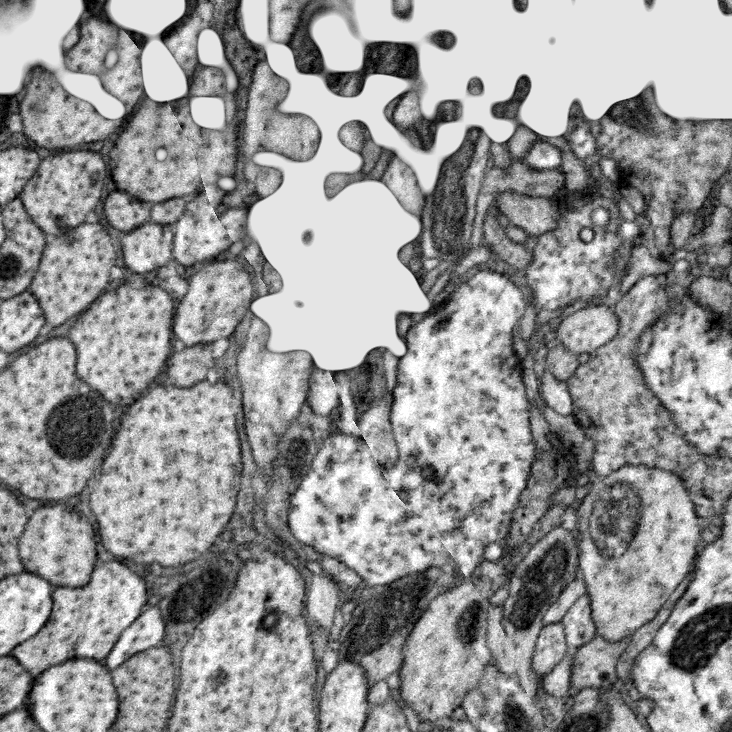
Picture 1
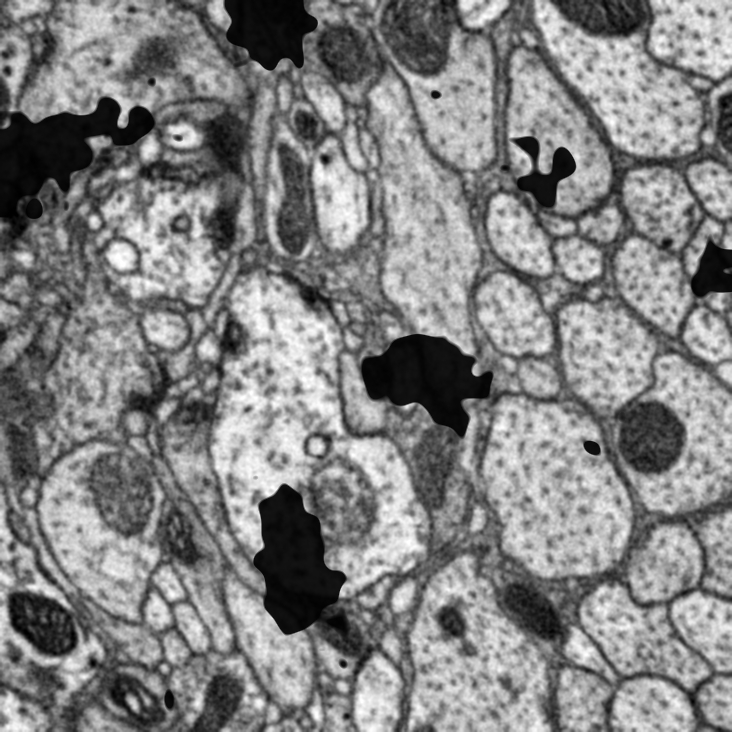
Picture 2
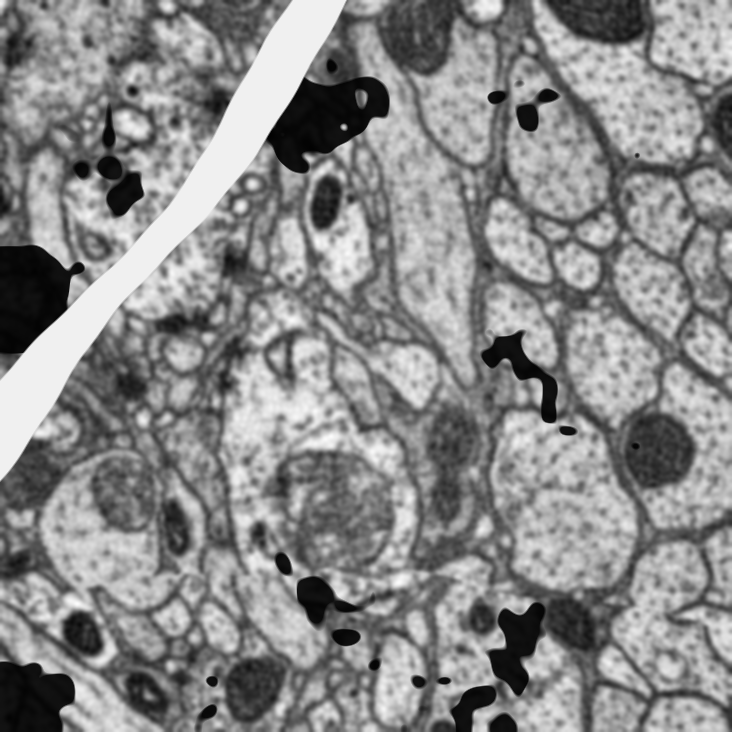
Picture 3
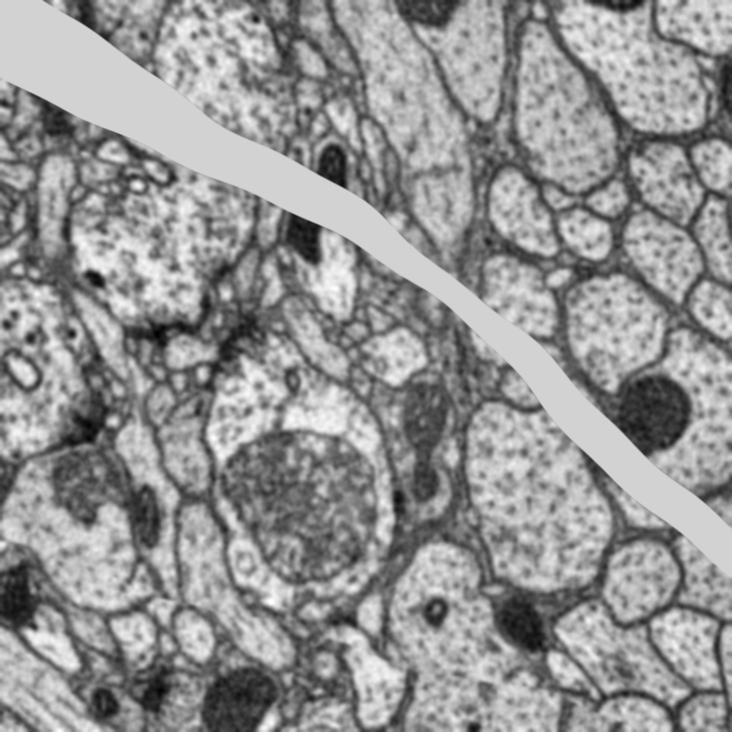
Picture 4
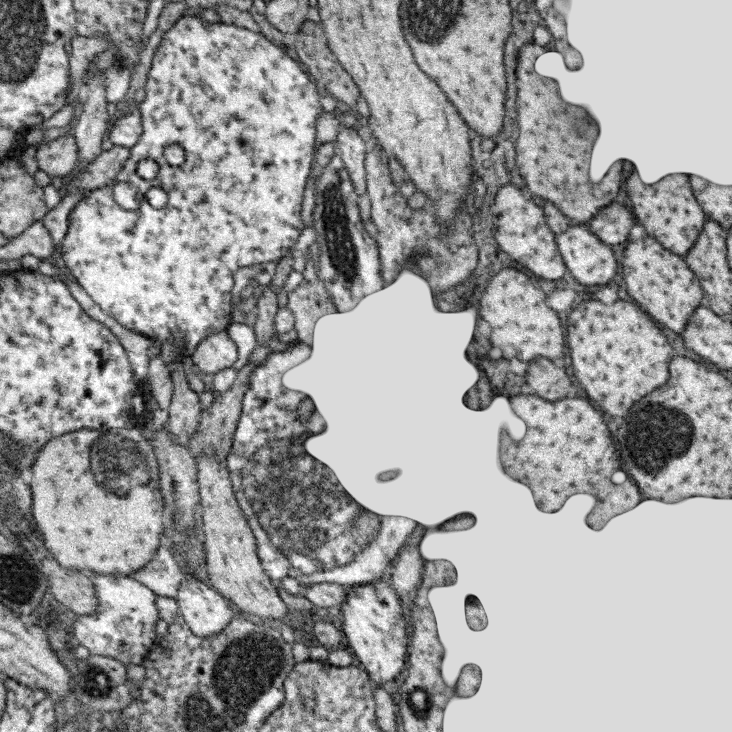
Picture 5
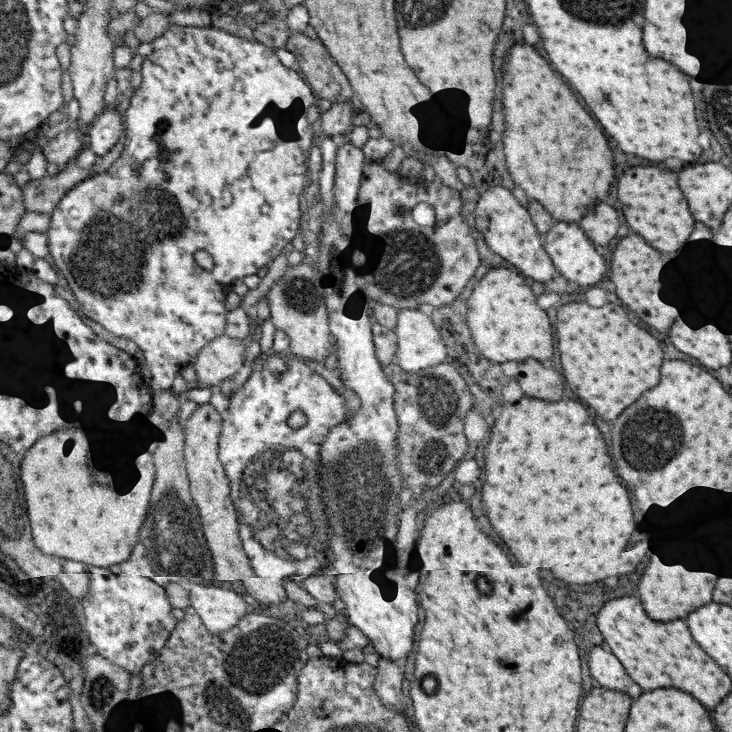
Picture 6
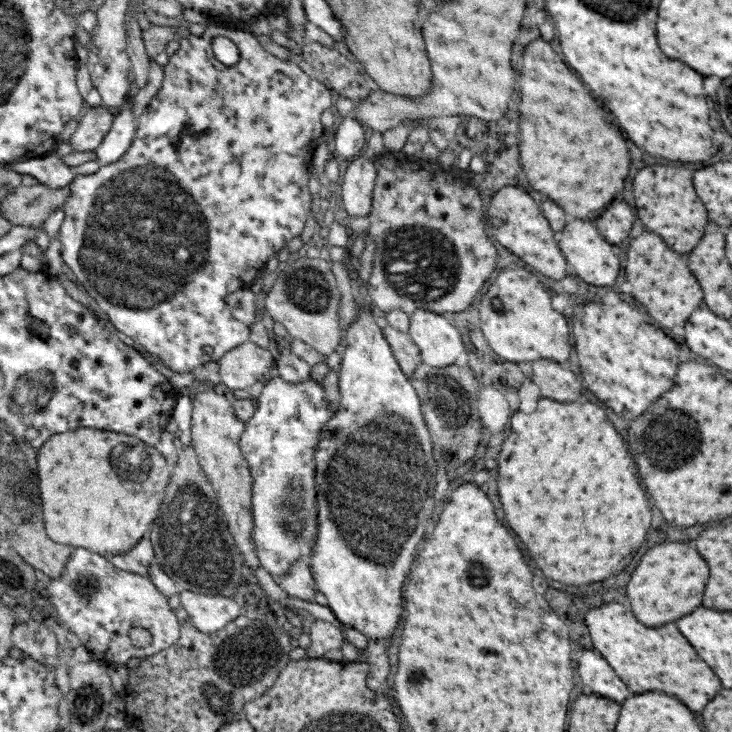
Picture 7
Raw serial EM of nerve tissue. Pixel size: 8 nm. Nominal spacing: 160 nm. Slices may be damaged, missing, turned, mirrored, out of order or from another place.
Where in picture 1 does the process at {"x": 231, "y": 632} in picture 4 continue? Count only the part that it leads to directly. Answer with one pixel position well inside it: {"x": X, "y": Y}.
{"x": 443, "y": 654}

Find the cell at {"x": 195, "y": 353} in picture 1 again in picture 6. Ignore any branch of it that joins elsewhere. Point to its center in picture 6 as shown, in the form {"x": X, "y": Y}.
{"x": 537, "y": 382}

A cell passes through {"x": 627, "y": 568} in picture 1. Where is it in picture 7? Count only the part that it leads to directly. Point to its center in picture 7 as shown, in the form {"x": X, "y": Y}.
{"x": 102, "y": 489}

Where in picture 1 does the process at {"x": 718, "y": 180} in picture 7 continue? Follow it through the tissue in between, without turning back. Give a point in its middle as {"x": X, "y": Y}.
{"x": 6, "y": 174}

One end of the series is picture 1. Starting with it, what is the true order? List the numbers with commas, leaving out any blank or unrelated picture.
1, 2, 3, 4, 5, 6, 7

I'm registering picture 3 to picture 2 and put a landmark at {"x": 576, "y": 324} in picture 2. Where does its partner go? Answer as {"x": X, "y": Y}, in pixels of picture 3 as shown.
{"x": 575, "y": 333}

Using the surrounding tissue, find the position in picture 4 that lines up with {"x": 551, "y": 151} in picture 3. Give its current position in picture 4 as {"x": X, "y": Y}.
{"x": 557, "y": 120}

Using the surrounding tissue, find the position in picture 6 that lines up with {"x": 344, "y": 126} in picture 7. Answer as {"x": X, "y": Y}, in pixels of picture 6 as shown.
{"x": 331, "y": 127}

